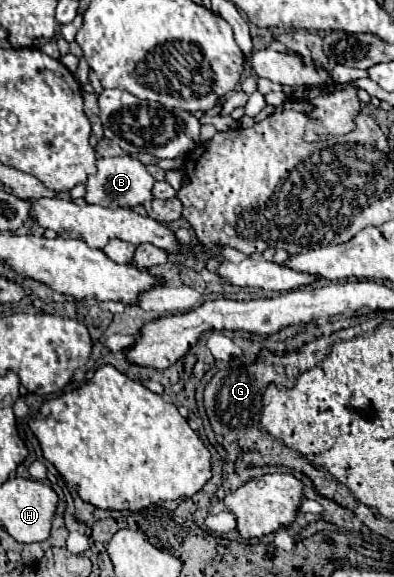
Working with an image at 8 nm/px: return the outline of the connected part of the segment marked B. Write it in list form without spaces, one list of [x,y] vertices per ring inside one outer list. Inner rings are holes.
[[[123,153],[119,157],[97,157],[97,173],[89,175],[87,183],[85,183],[85,201],[89,205],[101,205],[101,207],[121,207],[121,209],[135,209],[137,205],[143,205],[147,201],[153,199],[151,187],[155,185],[155,179],[151,177],[151,173],[147,171],[147,167]]]

